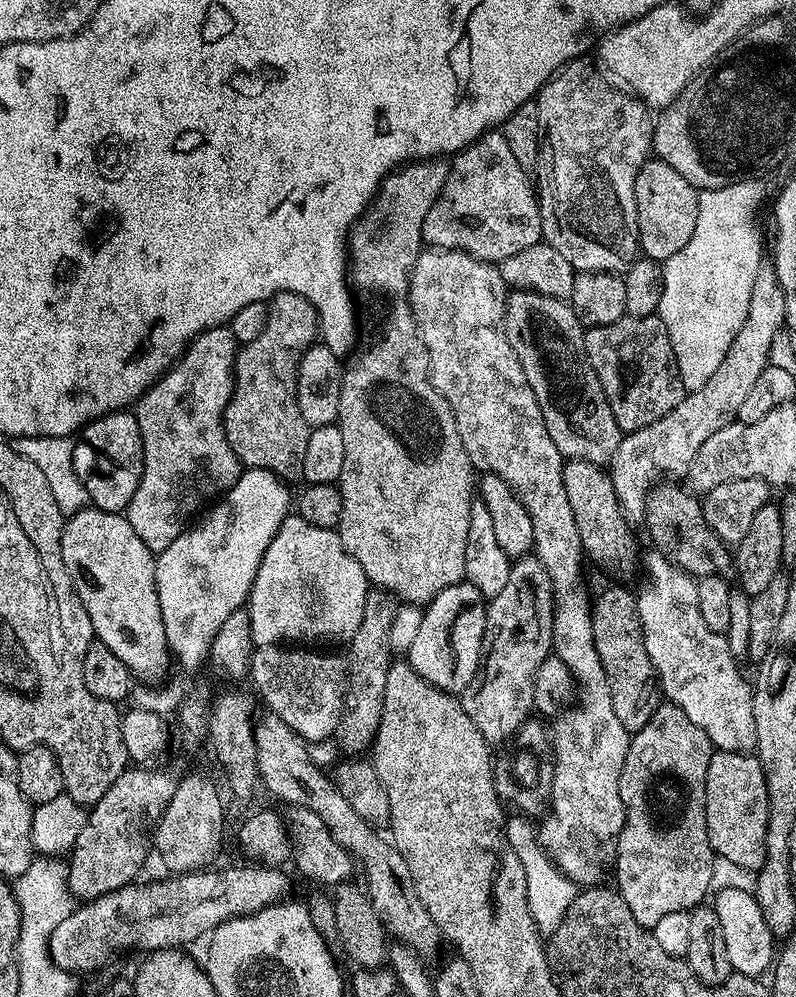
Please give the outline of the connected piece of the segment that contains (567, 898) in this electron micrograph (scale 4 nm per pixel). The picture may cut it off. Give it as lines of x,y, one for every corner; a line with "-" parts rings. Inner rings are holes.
524,814
509,815
507,817
504,833
514,846
514,854
518,854
518,862
522,862
522,870
526,870
526,886
528,887
528,905
530,914
534,918
536,927
541,933
551,934
562,922
568,907
578,895
578,885
551,860
540,845
537,829
531,824
529,817

